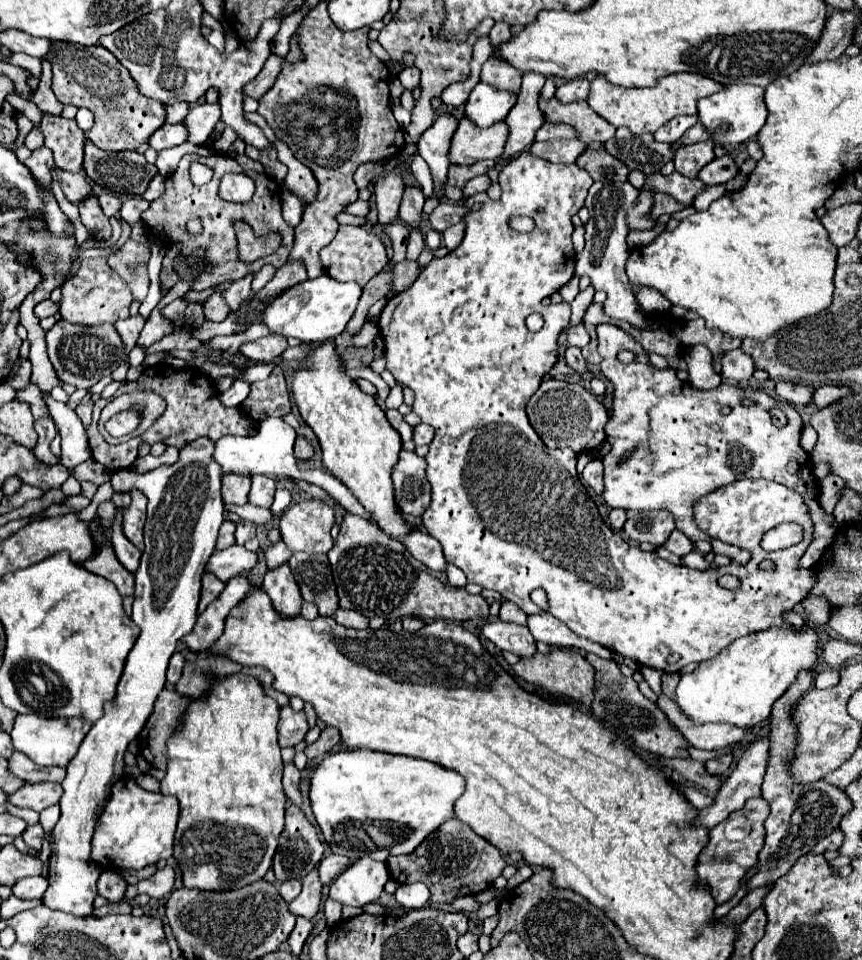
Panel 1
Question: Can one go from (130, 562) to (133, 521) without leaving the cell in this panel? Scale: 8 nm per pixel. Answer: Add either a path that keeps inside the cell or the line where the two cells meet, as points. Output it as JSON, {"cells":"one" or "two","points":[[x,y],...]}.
{"cells":"two","points":[[123,508],[122,527],[124,530],[124,535],[134,545],[136,545],[138,549],[143,550]]}

